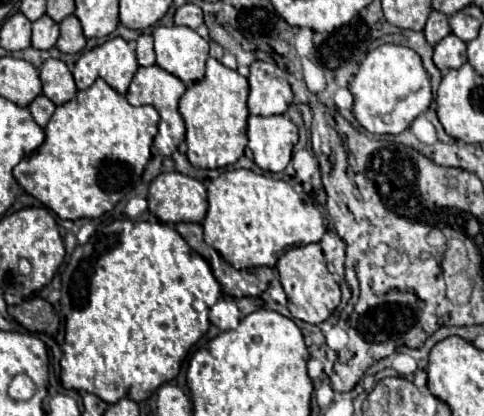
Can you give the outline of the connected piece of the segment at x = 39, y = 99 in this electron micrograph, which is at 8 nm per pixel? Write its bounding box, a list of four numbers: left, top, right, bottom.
[28,94,56,128]

